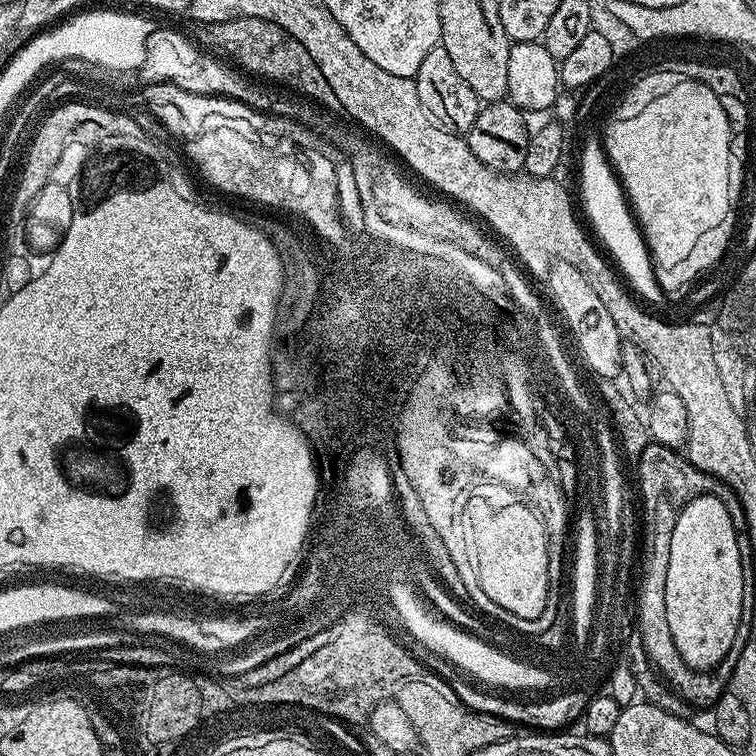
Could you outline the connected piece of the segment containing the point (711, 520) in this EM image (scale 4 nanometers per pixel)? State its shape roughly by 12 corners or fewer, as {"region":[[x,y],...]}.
{"region":[[716,496],[670,534],[666,620],[718,666],[744,616],[742,540]]}

